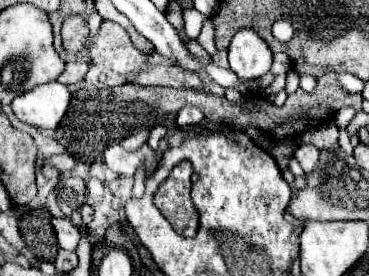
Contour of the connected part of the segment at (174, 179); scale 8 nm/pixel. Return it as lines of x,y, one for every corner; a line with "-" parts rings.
179,162
155,194
155,206
169,220
173,230
187,238
195,236
199,226
199,214
191,200
192,174
189,162

